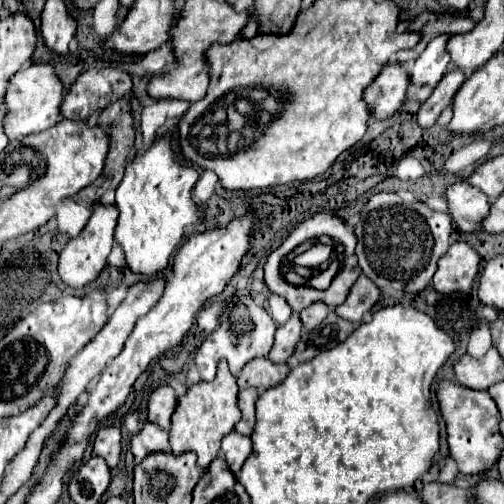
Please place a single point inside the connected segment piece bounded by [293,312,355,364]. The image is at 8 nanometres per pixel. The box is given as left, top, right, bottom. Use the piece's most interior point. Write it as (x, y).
(334, 330)

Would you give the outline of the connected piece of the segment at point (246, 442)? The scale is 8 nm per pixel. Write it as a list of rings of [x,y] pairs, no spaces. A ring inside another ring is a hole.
[[[229,432],[229,436],[225,436],[225,440],[223,440],[221,450],[223,450],[223,456],[225,456],[229,468],[237,476],[241,466],[243,466],[243,462],[251,454],[251,438],[243,436],[239,432]]]

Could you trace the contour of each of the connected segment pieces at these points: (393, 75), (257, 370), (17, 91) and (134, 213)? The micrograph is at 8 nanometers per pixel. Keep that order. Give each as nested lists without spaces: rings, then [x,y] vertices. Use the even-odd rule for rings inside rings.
[[[393,62],[383,66],[375,82],[365,90],[365,100],[371,106],[371,114],[379,120],[391,118],[407,102],[407,88],[411,80],[403,64]]]
[[[253,358],[241,370],[237,384],[239,384],[239,388],[257,388],[259,392],[263,392],[263,390],[283,382],[287,374],[289,374],[287,364],[273,364],[267,358]]]
[[[31,64],[21,68],[7,88],[5,106],[7,106],[7,118],[5,118],[5,134],[11,140],[21,140],[23,136],[41,132],[51,128],[61,120],[61,102],[65,96],[63,82],[55,74],[55,68],[51,64]]]
[[[169,132],[163,134],[161,138],[157,138],[143,154],[133,152],[129,156],[125,176],[123,176],[123,180],[117,188],[117,196],[115,196],[115,204],[119,208],[115,240],[121,244],[121,248],[125,252],[125,260],[127,260],[127,264],[133,272],[145,274],[147,278],[161,272],[167,266],[169,256],[173,254],[173,250],[181,244],[181,238],[183,238],[185,230],[189,226],[195,226],[197,222],[201,222],[201,218],[195,212],[195,202],[191,200],[191,190],[193,190],[197,178],[199,178],[199,174],[197,174],[195,166],[181,162],[177,158],[177,154],[173,152]]]

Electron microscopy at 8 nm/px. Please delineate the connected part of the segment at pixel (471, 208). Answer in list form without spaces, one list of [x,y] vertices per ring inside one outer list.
[[[457,182],[449,186],[445,190],[445,200],[449,204],[447,214],[453,218],[455,226],[463,232],[475,230],[479,222],[487,216],[489,204],[491,204],[489,198],[481,190],[465,182]]]

